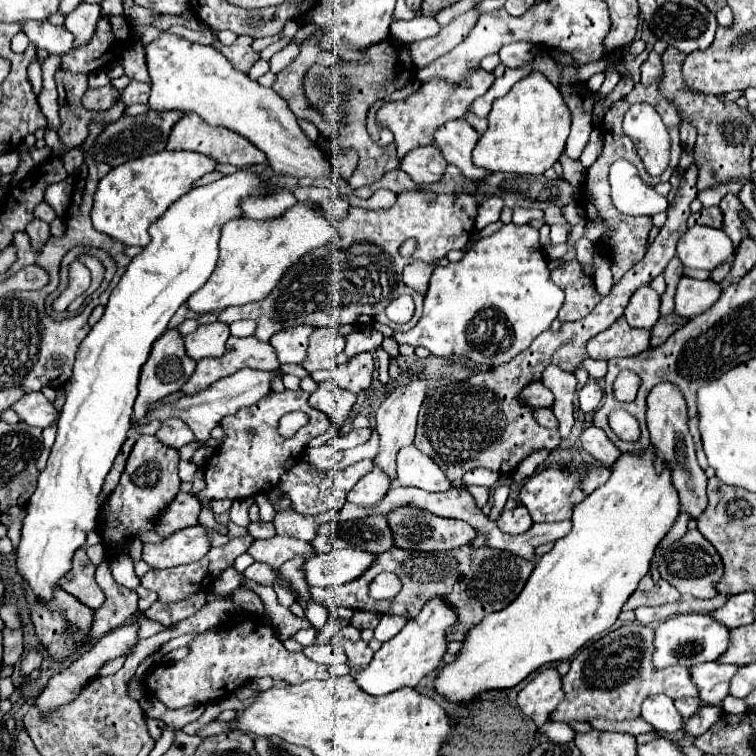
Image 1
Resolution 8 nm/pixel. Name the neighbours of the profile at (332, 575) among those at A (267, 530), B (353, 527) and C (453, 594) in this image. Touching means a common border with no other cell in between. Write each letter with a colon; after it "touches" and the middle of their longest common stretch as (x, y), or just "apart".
A: apart
B: touches (349, 547)
C: touches (348, 581)

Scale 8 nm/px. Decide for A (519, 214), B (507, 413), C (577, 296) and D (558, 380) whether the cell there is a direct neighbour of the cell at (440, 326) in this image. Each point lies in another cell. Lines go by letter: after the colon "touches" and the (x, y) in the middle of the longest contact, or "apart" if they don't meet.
A: touches (519, 225)
B: touches (519, 352)
C: touches (559, 289)
D: apart

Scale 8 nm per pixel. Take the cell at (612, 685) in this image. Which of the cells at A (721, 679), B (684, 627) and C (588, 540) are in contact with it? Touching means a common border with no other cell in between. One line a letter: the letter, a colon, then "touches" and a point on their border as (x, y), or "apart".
A: touches (693, 682)
B: touches (653, 652)
C: touches (589, 642)

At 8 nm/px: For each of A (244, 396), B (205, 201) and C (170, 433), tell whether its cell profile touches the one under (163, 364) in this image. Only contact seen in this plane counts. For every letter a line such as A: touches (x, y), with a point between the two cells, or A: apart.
A: touches (142, 417)
B: touches (140, 373)
C: apart

